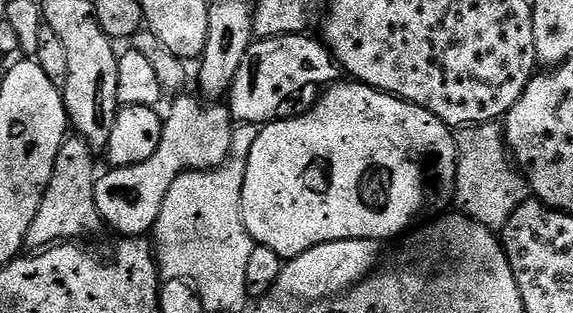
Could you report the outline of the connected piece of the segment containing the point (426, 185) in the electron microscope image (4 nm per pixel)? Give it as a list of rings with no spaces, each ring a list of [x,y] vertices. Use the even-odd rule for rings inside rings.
[[[337,81],[324,93],[325,95],[305,115],[296,115],[293,119],[280,117],[263,124],[254,141],[254,149],[250,149],[246,161],[246,177],[242,185],[242,221],[253,244],[274,249],[274,253],[278,253],[285,261],[323,243],[347,239],[392,239],[395,235],[402,234],[427,207],[436,207],[447,199],[449,202],[456,190],[456,136],[453,128],[447,127],[441,119],[434,117],[434,113],[430,113],[425,107],[408,103],[405,99],[398,99],[395,95],[387,95],[385,91],[376,91],[373,87],[355,81]]]

